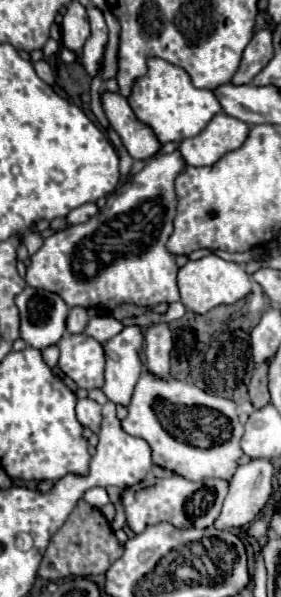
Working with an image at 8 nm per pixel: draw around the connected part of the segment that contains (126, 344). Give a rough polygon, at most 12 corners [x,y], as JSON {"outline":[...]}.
{"outline":[[139,326],[103,344],[105,396],[129,404],[143,364]]}

